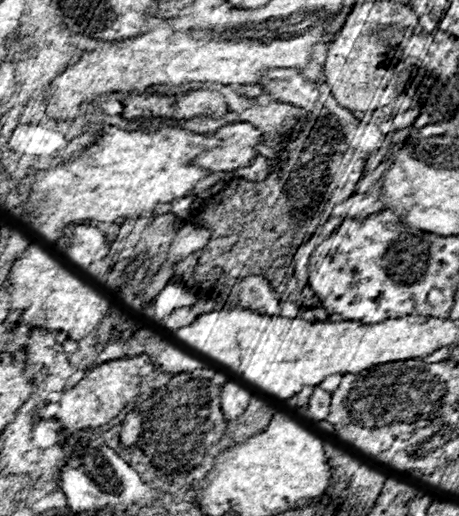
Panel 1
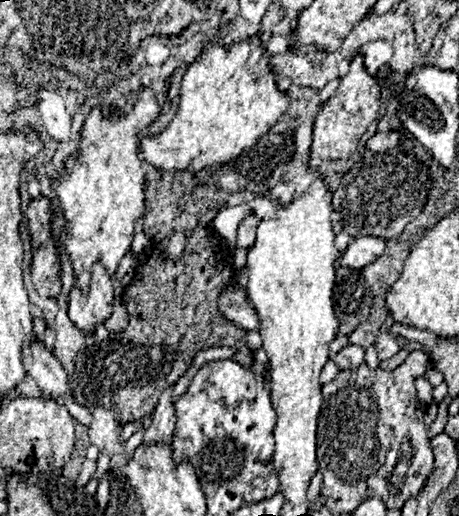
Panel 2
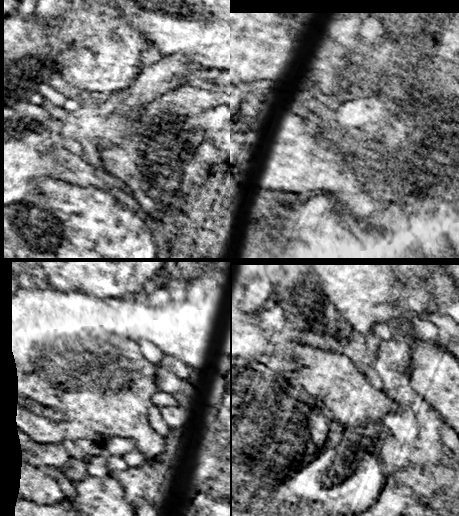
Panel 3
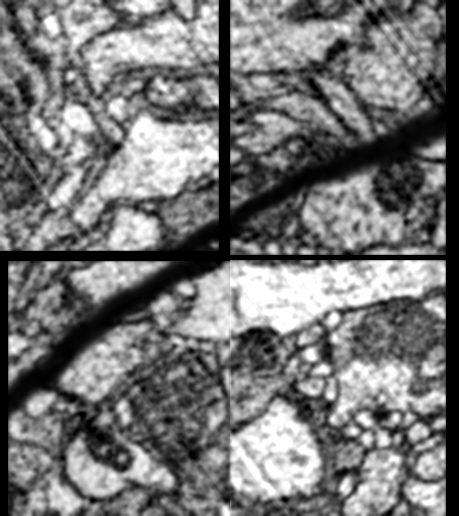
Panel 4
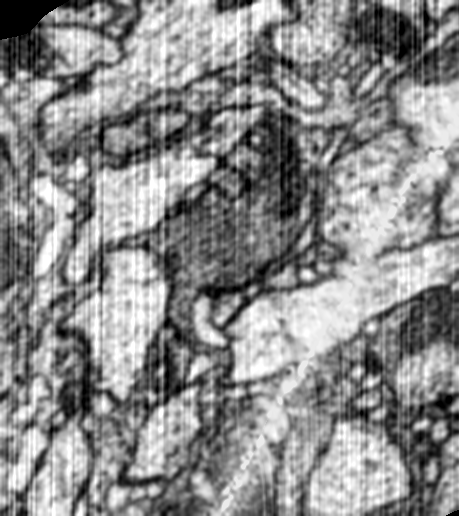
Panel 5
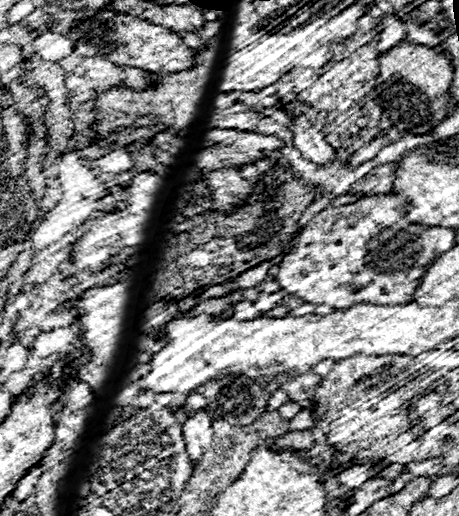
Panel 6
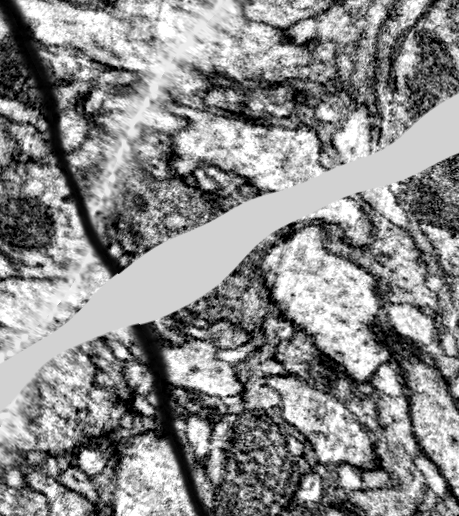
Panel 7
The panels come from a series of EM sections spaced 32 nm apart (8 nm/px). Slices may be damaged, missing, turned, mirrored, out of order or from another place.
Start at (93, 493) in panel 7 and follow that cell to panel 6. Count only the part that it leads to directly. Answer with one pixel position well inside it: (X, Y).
(368, 492)

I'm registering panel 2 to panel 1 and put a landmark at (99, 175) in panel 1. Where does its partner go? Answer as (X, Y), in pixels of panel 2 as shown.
(96, 167)

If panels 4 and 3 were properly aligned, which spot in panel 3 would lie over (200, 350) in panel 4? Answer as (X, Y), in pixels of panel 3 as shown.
(236, 364)

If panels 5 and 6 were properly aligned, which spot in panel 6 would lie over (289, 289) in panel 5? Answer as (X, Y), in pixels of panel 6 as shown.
(222, 316)

